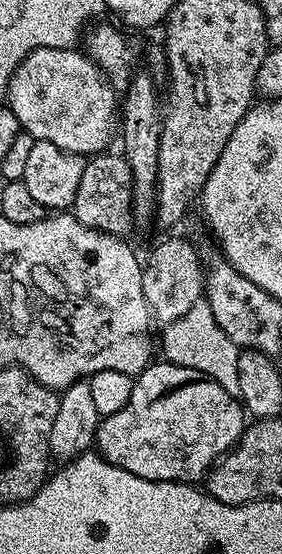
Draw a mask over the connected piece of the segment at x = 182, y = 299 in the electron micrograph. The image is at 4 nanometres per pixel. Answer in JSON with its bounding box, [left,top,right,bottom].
[141,238,204,327]

